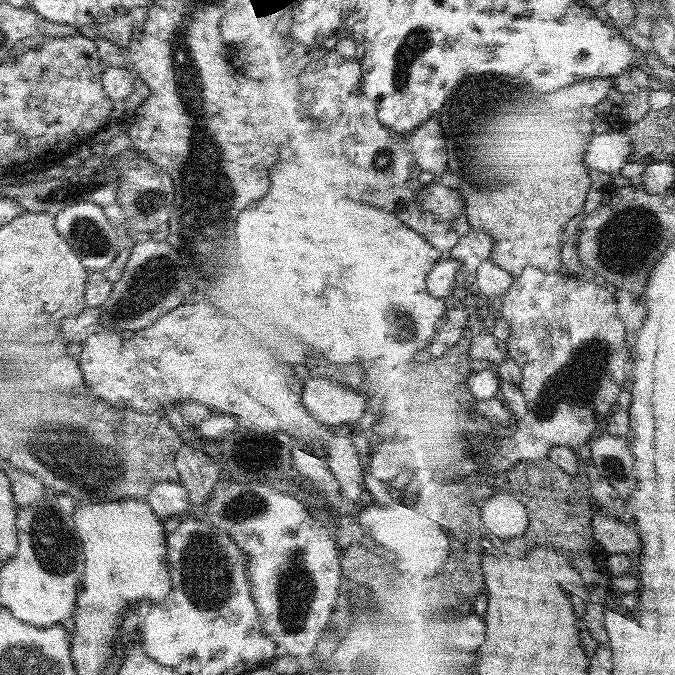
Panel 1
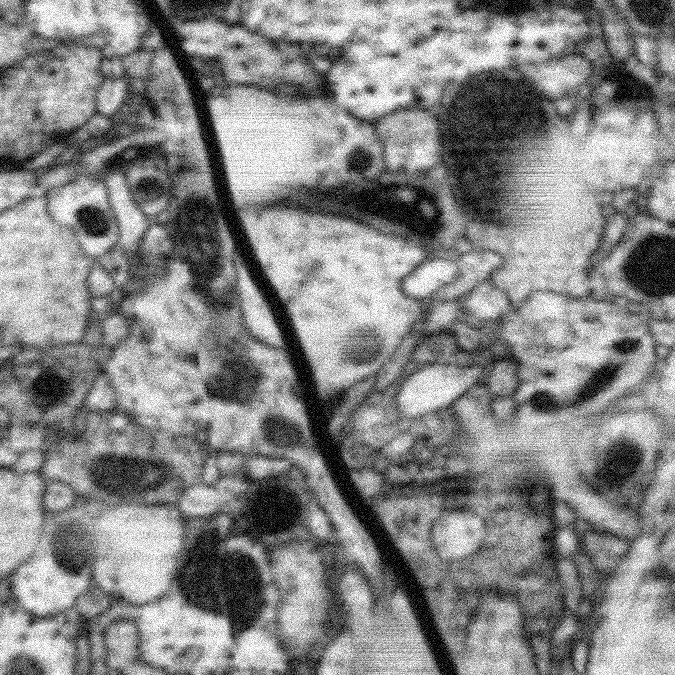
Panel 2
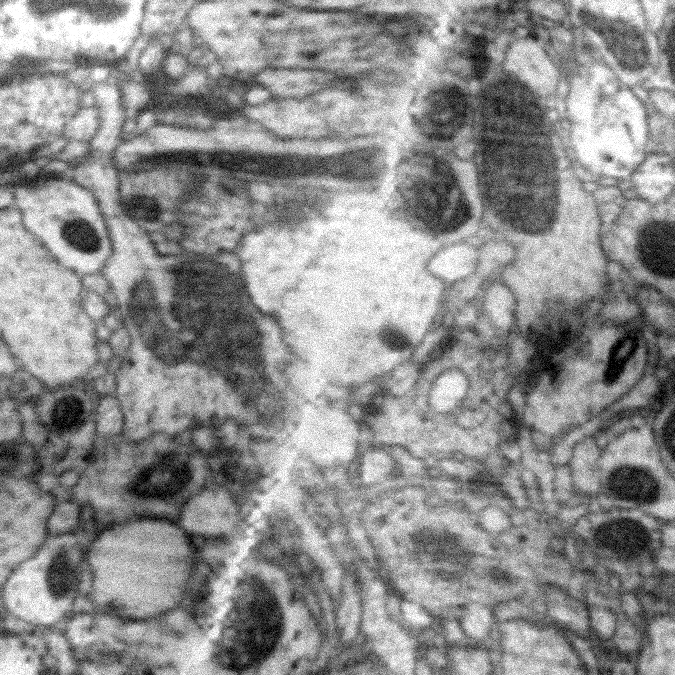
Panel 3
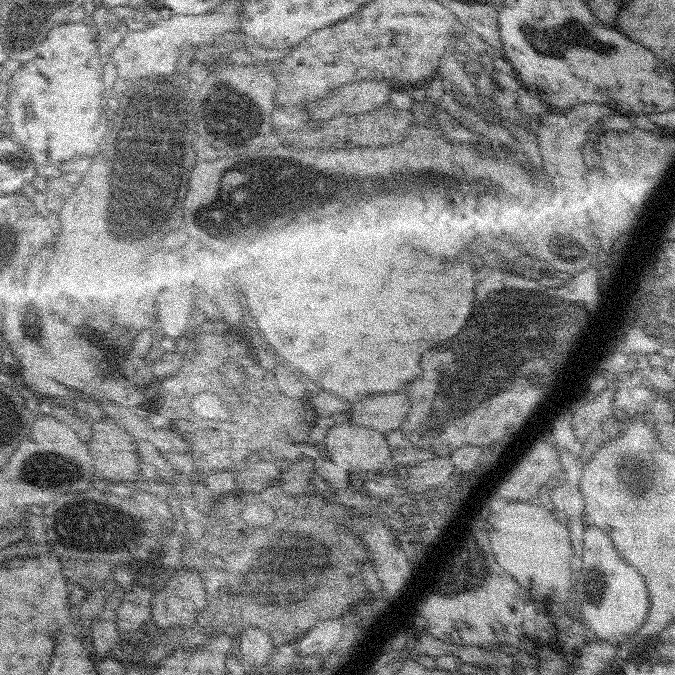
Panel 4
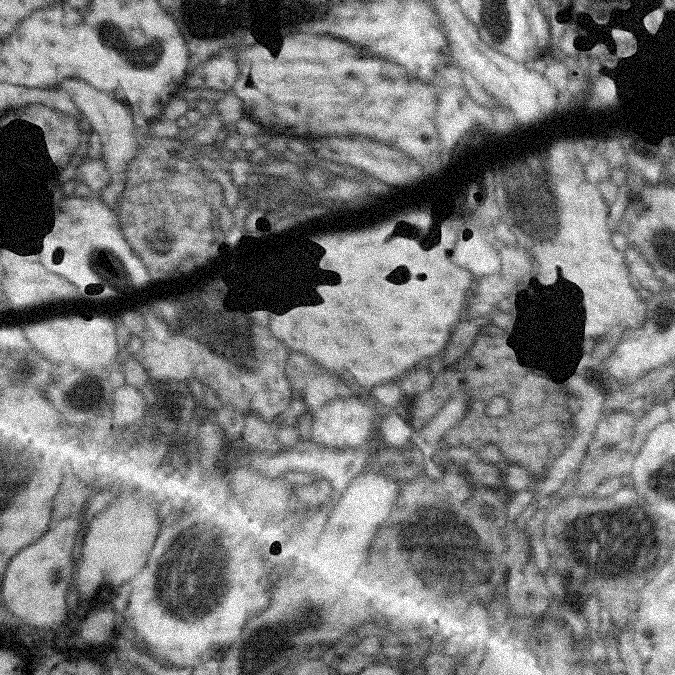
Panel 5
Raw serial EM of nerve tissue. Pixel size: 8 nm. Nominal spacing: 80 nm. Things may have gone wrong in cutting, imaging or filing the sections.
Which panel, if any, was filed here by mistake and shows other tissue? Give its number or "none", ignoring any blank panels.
none

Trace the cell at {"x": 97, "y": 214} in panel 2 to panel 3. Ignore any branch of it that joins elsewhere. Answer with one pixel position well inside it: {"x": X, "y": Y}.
{"x": 60, "y": 213}

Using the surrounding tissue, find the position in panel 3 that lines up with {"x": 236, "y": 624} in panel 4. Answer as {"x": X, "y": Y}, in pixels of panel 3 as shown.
{"x": 497, "y": 605}

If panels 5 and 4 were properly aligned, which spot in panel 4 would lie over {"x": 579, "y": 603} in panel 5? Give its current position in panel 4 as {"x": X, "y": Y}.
{"x": 137, "y": 591}

